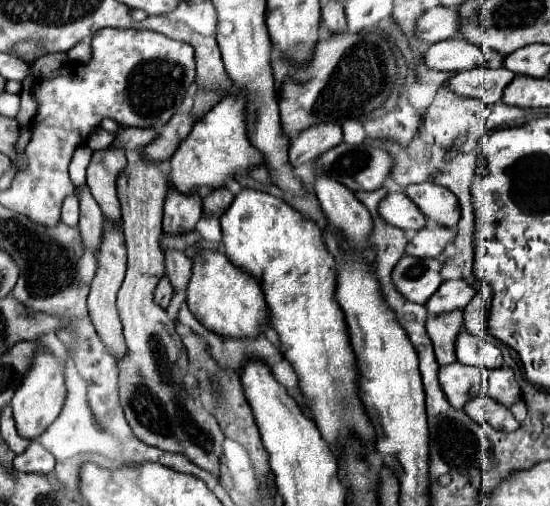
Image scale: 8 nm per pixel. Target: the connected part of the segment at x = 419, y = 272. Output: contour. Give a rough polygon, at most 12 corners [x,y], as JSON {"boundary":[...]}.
{"boundary":[[405,255],[393,283],[425,305],[443,283],[439,259]]}

